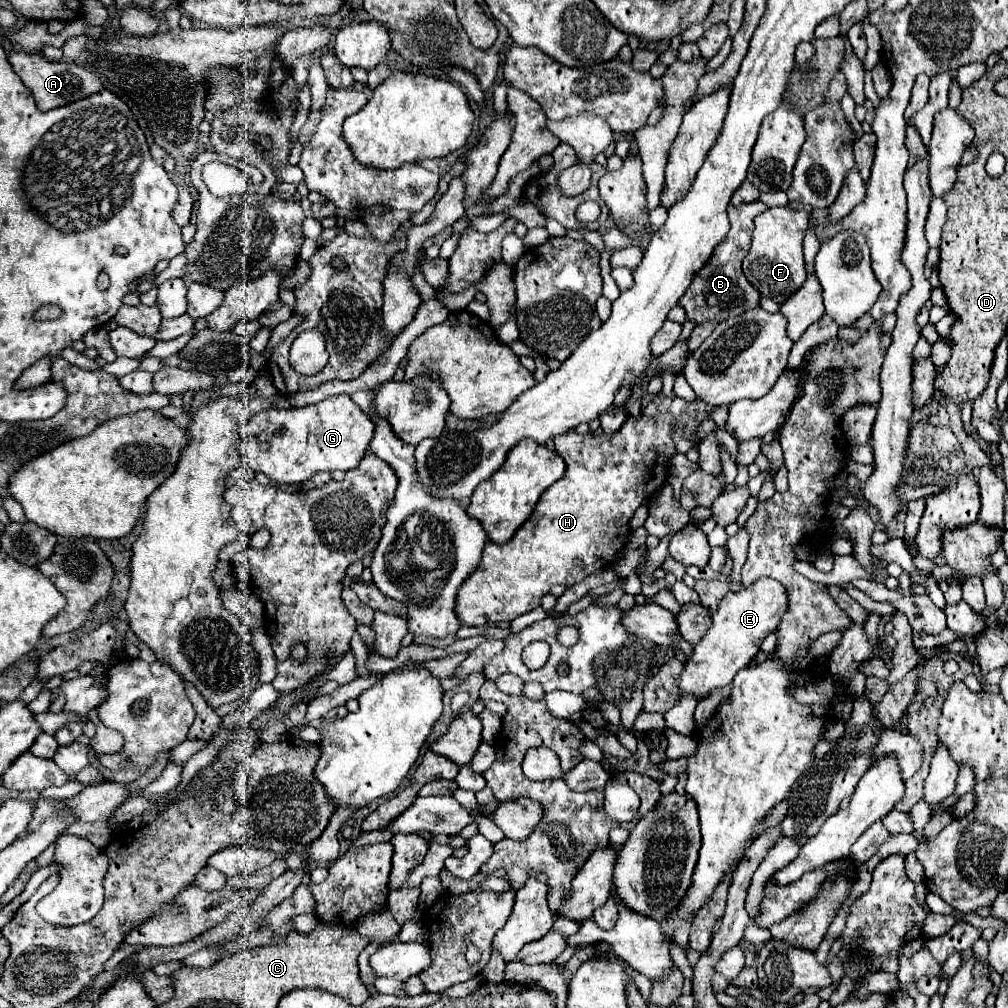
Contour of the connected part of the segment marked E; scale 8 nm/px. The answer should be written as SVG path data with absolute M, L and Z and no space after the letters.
M761 577L751 585L741 585L733 589L719 605L717 613L713 615L713 625L705 633L705 637L693 647L693 655L689 657L681 677L679 687L681 693L691 693L697 699L703 699L713 689L721 689L723 685L731 683L735 673L751 663L757 655L761 641L773 633L787 611L787 587L775 579Z

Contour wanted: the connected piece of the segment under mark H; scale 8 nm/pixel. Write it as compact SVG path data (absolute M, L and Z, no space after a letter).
M657 393L653 401L641 409L639 417L629 415L621 429L611 435L579 435L575 431L569 431L555 437L555 451L567 463L567 471L561 481L557 481L555 485L551 485L551 489L547 489L547 493L543 493L539 505L535 507L535 513L531 513L531 517L517 529L511 541L503 545L485 545L481 565L475 569L475 573L471 573L471 577L467 577L457 593L457 617L461 619L461 625L481 627L485 623L513 621L515 617L539 607L541 597L547 595L553 585L571 587L581 583L587 575L611 567L615 557L627 545L627 537L631 533L629 521L633 513L639 509L639 505L647 505L657 489L661 489L665 483L669 459L677 453L671 435L679 433L693 445L699 445L701 439L697 429L705 419L709 419L711 411L713 409L709 405L703 405L703 401L699 399L689 403L679 397L665 397L663 393Z

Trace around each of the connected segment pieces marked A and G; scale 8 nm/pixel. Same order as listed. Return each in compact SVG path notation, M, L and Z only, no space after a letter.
M13 51L9 55L9 63L11 63L13 71L21 77L25 87L33 93L33 99L35 99L35 103L41 111L57 109L61 105L67 105L67 103L73 103L77 99L89 97L89 95L103 89L101 79L95 73L87 71L83 65L77 65L77 63L63 63L63 61L53 63L53 61L47 61L39 53L25 53L25 51Z
M337 395L329 397L321 403L307 405L307 407L291 407L291 409L267 409L263 413L253 415L253 419L243 425L243 453L247 457L249 467L255 473L263 473L269 479L277 483L303 483L311 479L319 471L349 471L359 465L359 461L365 457L365 451L371 443L375 425L369 415L365 415L359 405L353 403L349 395Z

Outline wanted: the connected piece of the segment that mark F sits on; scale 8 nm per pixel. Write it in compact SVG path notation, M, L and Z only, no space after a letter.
M769 207L755 219L753 245L743 261L743 273L747 281L761 293L761 297L773 299L783 305L807 279L807 269L803 261L803 237L809 225L807 211L797 211L791 207Z

